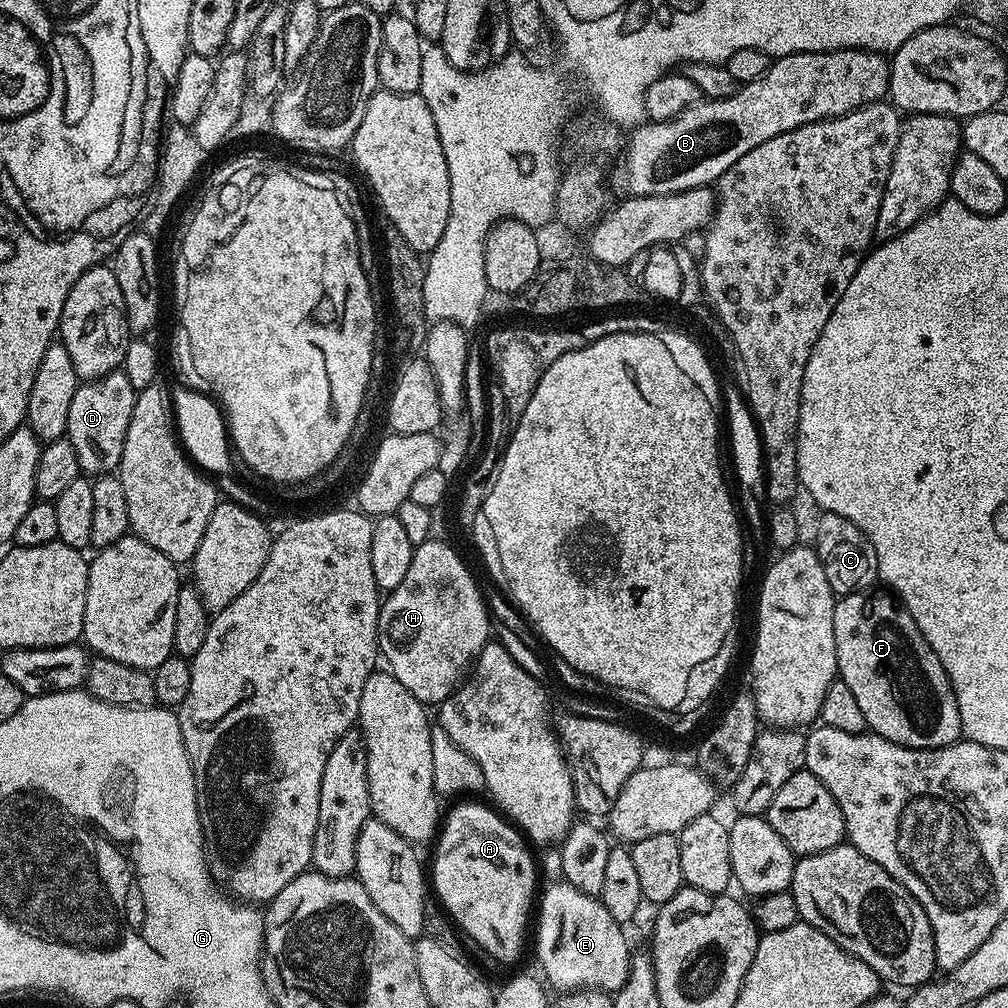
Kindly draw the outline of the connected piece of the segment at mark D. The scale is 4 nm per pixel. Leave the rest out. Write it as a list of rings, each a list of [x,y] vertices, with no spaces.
[[[122,370],[106,372],[94,380],[77,383],[76,393],[70,402],[66,439],[77,451],[78,466],[85,477],[107,476],[119,469],[137,391],[137,388],[130,386],[130,378],[126,378]]]

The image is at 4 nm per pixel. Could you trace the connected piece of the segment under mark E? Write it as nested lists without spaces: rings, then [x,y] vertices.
[[[567,882],[559,883],[550,885],[544,897],[542,892],[538,900],[540,921],[534,924],[536,956],[540,959],[543,979],[560,994],[581,990],[619,992],[632,965],[625,929],[600,899]]]

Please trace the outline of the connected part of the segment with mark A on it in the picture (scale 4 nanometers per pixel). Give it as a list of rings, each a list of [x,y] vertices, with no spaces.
[[[460,802],[456,809],[452,813],[447,813],[446,819],[442,824],[442,831],[439,833],[438,841],[440,845],[436,848],[436,861],[433,862],[432,868],[430,864],[430,884],[436,887],[436,896],[444,903],[444,908],[450,915],[456,919],[456,924],[485,952],[488,956],[493,956],[496,960],[501,960],[504,964],[512,964],[520,956],[520,951],[524,948],[524,935],[529,935],[530,932],[530,920],[528,924],[528,911],[533,911],[534,897],[536,892],[536,864],[532,861],[530,853],[524,849],[525,841],[522,839],[521,833],[517,831],[515,827],[499,811],[487,808],[484,804],[472,804],[476,802]]]

